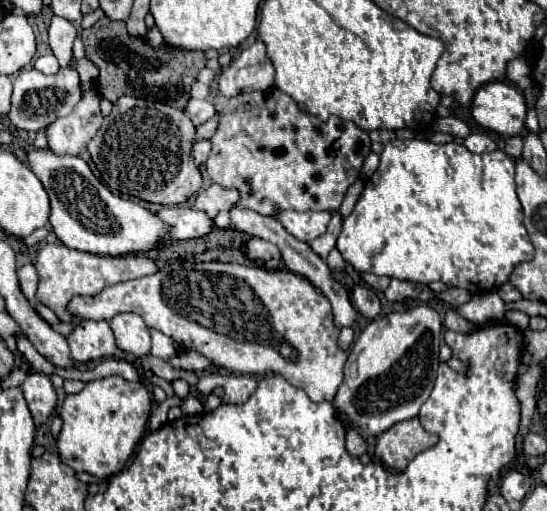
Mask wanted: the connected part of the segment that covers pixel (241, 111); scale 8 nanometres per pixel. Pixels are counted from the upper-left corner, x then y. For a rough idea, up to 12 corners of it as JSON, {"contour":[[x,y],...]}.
{"contour":[[279,88],[219,112],[205,168],[239,208],[339,210],[369,134]]}

